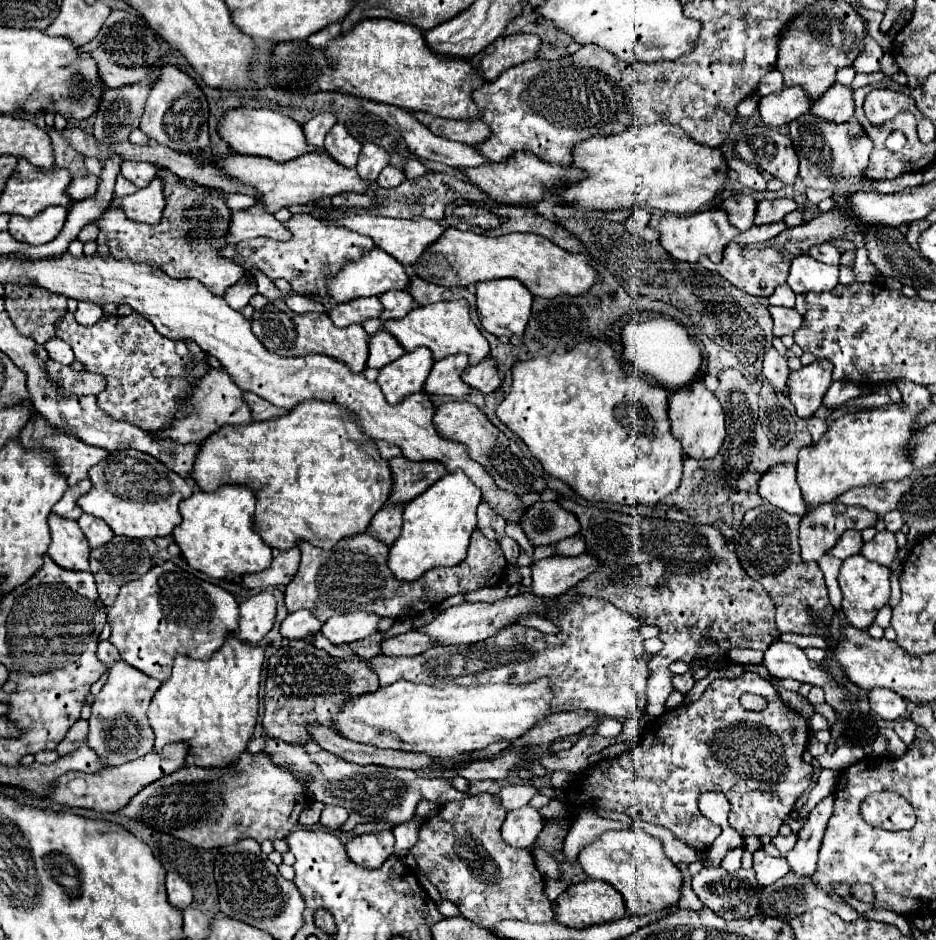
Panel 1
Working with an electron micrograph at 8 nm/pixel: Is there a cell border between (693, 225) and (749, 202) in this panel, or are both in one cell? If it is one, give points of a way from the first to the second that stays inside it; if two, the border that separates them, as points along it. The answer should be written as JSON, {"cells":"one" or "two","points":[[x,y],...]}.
{"cells":"two","points":[[717,205],[722,210],[724,210],[724,212],[726,212],[730,224],[732,224],[733,227],[736,227],[739,230],[739,233]]}

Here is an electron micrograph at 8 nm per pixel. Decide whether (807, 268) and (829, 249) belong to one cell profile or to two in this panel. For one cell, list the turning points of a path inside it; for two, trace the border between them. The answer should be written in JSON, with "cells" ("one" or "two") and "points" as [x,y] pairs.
{"cells":"two","points":[[808,253],[814,260],[817,260],[818,262],[839,266]]}

